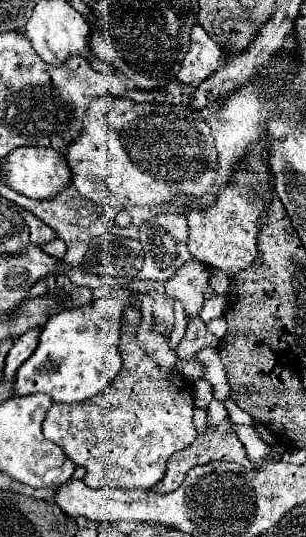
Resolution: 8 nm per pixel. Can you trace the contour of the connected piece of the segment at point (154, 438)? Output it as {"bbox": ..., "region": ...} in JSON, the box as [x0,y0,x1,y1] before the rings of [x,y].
{"bbox":[42,307,194,489],"region":[[[126,307],[120,353],[124,365],[116,379],[96,397],[80,403],[54,403],[48,411],[42,433],[56,443],[68,459],[86,469],[84,483],[94,489],[150,489],[166,475],[166,463],[172,453],[194,443],[192,425],[194,393],[192,382],[176,369],[164,369],[136,341],[136,329],[142,315]]]}

